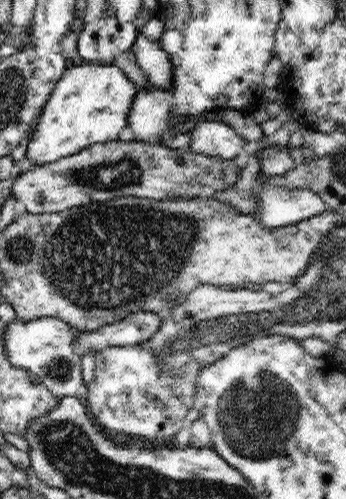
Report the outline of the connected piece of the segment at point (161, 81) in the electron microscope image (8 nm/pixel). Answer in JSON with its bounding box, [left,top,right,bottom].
[130,33,172,89]

